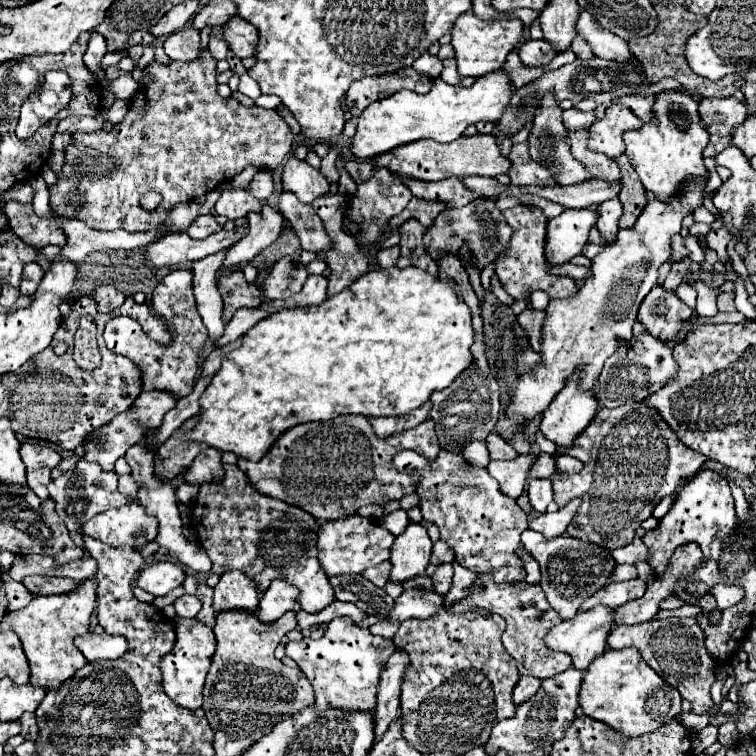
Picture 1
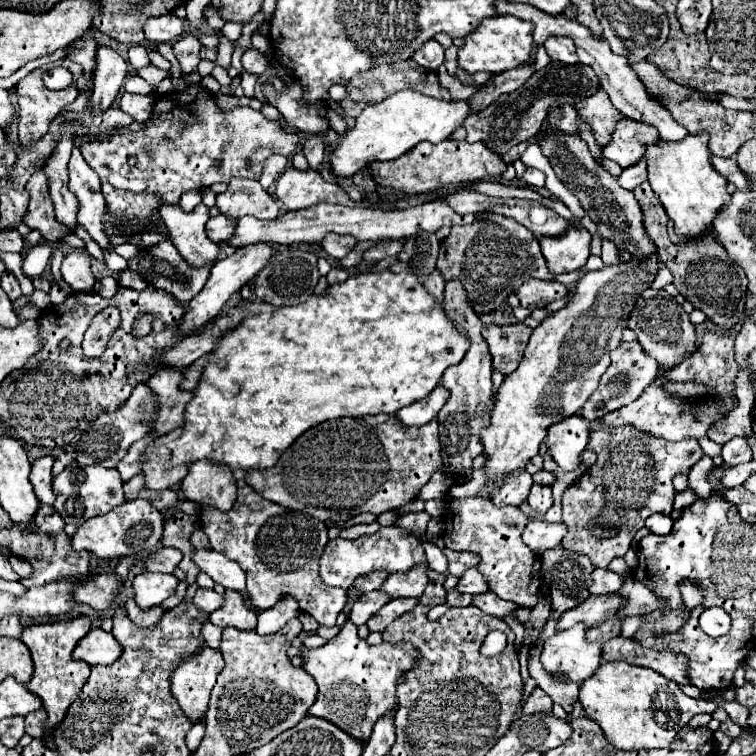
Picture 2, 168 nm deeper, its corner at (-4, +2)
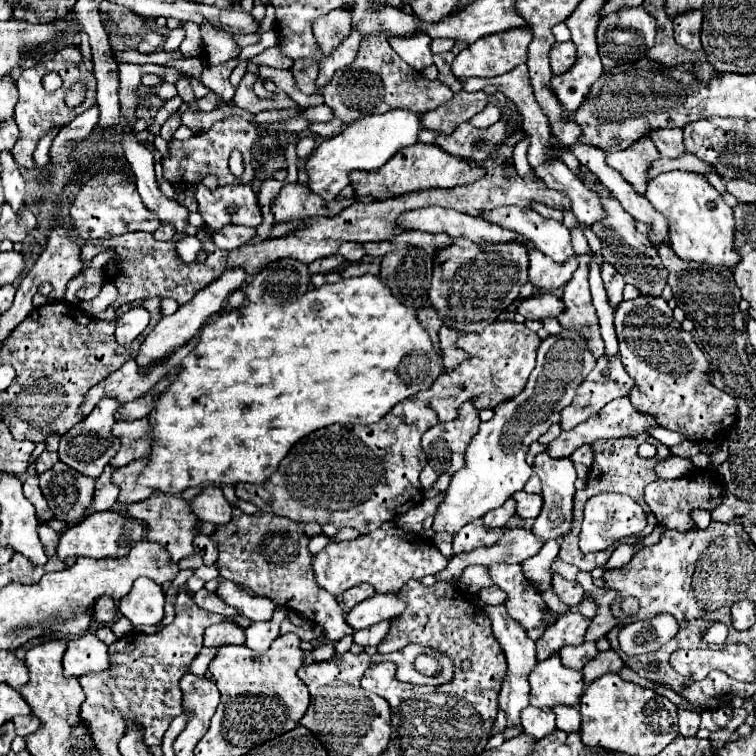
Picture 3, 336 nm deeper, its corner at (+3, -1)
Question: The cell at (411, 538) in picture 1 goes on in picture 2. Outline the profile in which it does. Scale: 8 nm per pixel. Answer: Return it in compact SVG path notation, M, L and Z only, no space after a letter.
M415 567L415 571L407 575L389 575L385 583L379 587L389 599L413 597L419 599L427 587L427 567Z

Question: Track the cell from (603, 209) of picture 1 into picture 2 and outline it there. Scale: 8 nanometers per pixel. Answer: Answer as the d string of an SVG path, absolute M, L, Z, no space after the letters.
M603 239L601 259L605 261L605 265L621 265L621 263L627 263L631 255L627 251L619 251L613 243L607 243L607 239Z

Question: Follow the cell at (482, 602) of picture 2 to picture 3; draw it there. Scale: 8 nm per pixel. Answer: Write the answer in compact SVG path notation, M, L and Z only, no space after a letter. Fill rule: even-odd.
M484 606L482 610L492 620L494 636L496 636L498 644L502 646L502 650L506 654L506 660L508 660L508 674L506 674L506 678L502 682L502 690L500 690L500 708L506 712L506 718L508 718L508 730L504 732L506 740L508 740L508 738L522 732L522 728L520 728L520 710L528 706L528 694L530 694L528 674L530 674L530 670L536 662L536 644L534 644L534 640L528 638L526 630L522 630L522 626L508 614L506 606ZM510 726L516 726L516 730L512 730Z

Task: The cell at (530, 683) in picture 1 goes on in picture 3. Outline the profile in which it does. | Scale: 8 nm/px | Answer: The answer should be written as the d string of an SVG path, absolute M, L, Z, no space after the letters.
M526 706L520 720L522 720L522 728L536 738L544 738L546 734L550 734L556 728L554 712L552 710L540 710L536 706Z

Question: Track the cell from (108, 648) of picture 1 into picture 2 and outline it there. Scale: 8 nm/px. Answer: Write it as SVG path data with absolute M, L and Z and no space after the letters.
M91 629L81 643L73 651L75 661L85 661L87 665L111 665L121 657L121 645L117 639L103 631L103 629Z

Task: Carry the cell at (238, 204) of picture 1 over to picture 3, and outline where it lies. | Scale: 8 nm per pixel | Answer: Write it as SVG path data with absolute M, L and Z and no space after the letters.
M200 184L200 186L196 186L196 202L198 202L202 218L206 220L208 228L212 228L212 230L220 230L226 224L242 224L242 226L256 228L262 222L258 196L250 184L218 186L216 190L208 190L204 184Z

